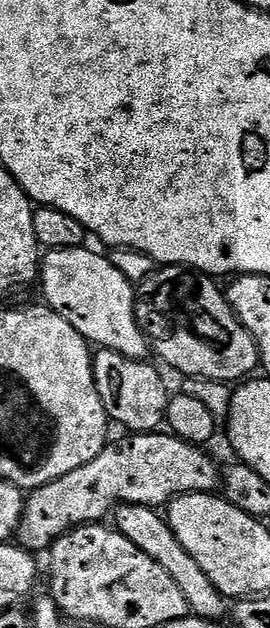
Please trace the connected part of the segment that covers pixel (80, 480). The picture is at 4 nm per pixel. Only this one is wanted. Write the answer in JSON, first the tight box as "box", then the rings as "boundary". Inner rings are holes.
{"box":[18,431,222,555],"boundary":[[[168,431],[132,433],[124,436],[128,437],[122,438],[117,445],[115,443],[105,445],[98,456],[90,459],[90,463],[86,463],[86,467],[78,467],[78,471],[70,471],[70,475],[62,475],[62,479],[54,479],[27,494],[18,534],[18,544],[21,549],[40,555],[43,549],[44,552],[51,550],[52,544],[63,533],[75,529],[77,525],[103,522],[108,512],[109,516],[113,510],[122,505],[145,505],[156,509],[167,506],[175,497],[187,493],[215,494],[221,488],[222,469],[216,466],[216,461],[210,454],[204,453],[208,451],[201,446],[186,443],[180,437],[172,436]]]}

